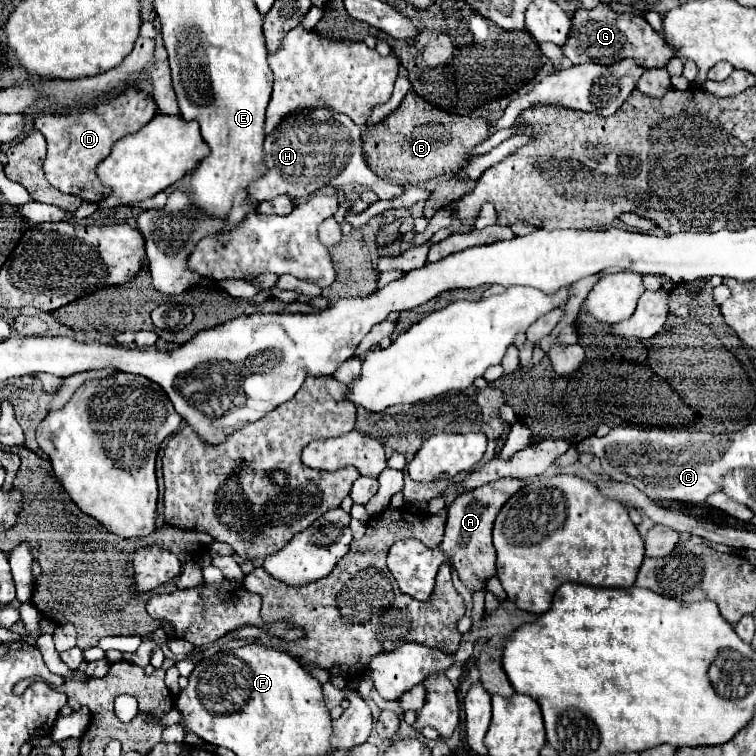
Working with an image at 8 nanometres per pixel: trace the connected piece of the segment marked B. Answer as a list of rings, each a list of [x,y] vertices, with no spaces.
[[[414,91],[402,99],[402,105],[382,119],[374,129],[366,127],[362,133],[362,151],[368,167],[384,181],[394,185],[414,185],[420,181],[430,181],[446,173],[458,173],[468,163],[468,153],[486,141],[488,121],[472,119],[464,115],[450,115],[428,101],[424,101]]]

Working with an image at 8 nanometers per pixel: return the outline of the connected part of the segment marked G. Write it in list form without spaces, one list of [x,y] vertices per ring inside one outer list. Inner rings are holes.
[[[598,5],[590,11],[578,9],[572,17],[572,27],[568,33],[566,43],[562,45],[564,55],[574,63],[586,63],[586,61],[596,61],[602,65],[620,61],[622,57],[632,57],[636,63],[644,65],[646,69],[660,69],[668,63],[668,59],[674,55],[674,49],[662,41],[662,35],[656,33],[648,21],[642,15],[632,15],[632,13],[614,13],[608,5]]]

